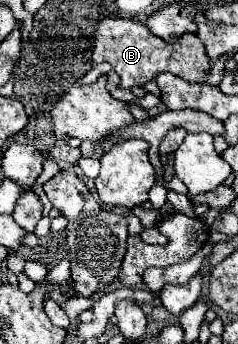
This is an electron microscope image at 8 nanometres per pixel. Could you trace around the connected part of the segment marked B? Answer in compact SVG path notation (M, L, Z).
M103 19L103 21L99 21L97 31L95 31L93 65L99 65L99 63L109 63L115 69L115 73L121 77L123 89L143 87L145 83L153 81L163 71L169 71L185 81L203 83L211 71L211 61L209 61L205 47L197 35L187 33L171 45L171 43L165 43L163 39L155 37L139 21L129 21L129 19Z

